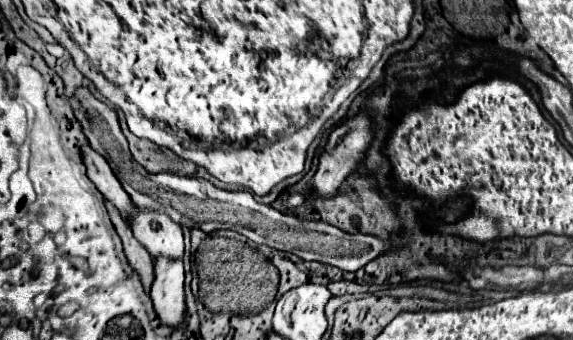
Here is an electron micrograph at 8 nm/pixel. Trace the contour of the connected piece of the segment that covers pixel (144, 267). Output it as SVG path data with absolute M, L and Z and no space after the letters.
M106 201L106 207L108 207L108 213L110 213L110 219L116 227L116 233L120 235L122 243L124 243L124 253L128 257L128 263L132 265L132 269L140 275L140 281L144 285L144 291L150 293L150 285L154 281L154 259L146 253L146 249L142 249L142 245L138 245L138 241L134 239L132 235L132 229L130 225L126 225L126 221L122 221L120 213L114 209L114 205L110 205Z

